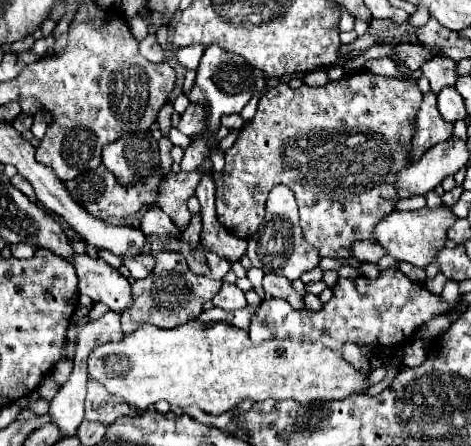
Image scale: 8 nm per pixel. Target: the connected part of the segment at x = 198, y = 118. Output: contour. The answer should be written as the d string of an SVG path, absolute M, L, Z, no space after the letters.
M191 103L189 109L181 115L181 121L179 121L177 129L181 133L185 133L187 137L195 137L199 131L203 131L203 109L199 109Z

